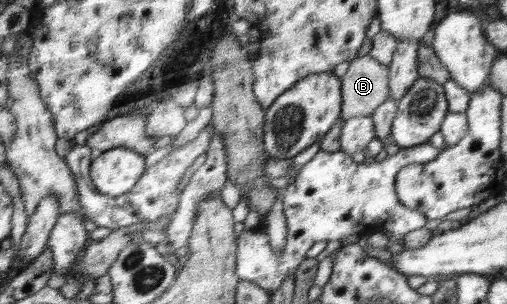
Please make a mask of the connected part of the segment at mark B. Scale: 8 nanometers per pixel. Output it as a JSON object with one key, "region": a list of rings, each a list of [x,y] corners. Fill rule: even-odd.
{"region":[[[369,54],[352,60],[341,78],[344,120],[371,115],[388,99],[388,66]]]}

